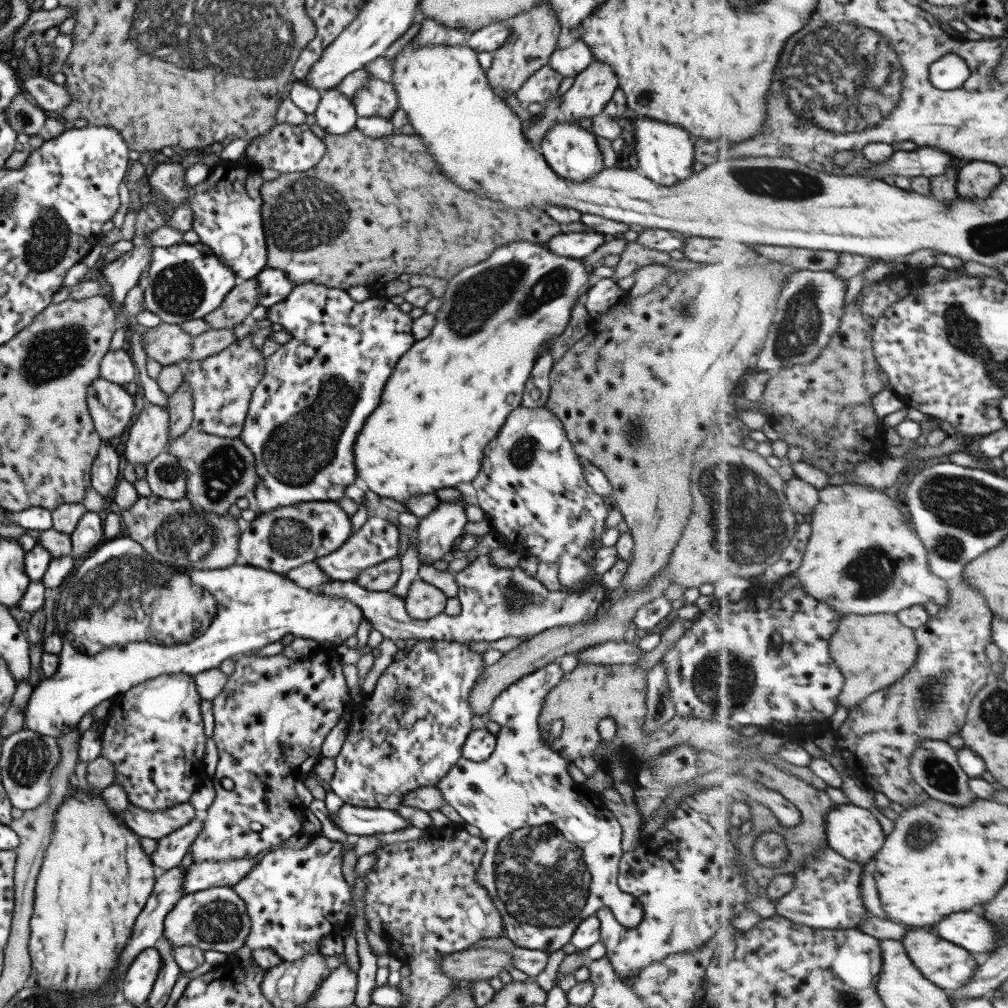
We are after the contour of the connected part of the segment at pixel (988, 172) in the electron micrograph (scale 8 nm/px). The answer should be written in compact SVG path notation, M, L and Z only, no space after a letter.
M969 161L961 166L957 193L960 198L985 200L1003 181L1001 167L993 162Z

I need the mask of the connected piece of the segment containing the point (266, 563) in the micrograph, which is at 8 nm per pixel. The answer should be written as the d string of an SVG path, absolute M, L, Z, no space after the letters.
M303 501L296 505L280 506L244 524L237 541L235 563L284 575L292 568L333 552L349 535L349 518L337 502Z

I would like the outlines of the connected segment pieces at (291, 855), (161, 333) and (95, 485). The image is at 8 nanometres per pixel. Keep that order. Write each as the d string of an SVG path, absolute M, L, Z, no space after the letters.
M309 835L309 842L299 848L279 848L262 856L232 890L243 900L249 915L250 932L244 946L251 951L267 949L275 952L281 961L295 961L305 954L318 952L318 942L325 936L340 935L350 924L350 889L341 874L342 844L321 835Z
M161 322L153 328L147 328L134 343L141 345L146 358L161 365L177 365L185 356L189 356L193 336L185 333L179 325Z
M101 440L94 464L89 472L90 486L102 497L113 490L119 476L119 458L107 440Z

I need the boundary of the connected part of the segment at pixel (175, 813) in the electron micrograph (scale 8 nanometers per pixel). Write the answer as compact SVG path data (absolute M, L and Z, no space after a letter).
M189 802L175 805L163 811L147 811L129 803L120 818L136 835L145 838L163 838L175 828L181 828L193 817L194 809Z

